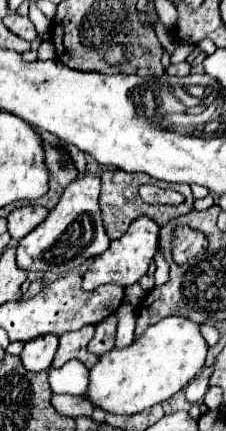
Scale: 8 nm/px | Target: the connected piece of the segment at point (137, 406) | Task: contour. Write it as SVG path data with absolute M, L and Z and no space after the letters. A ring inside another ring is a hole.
M180 315L166 317L160 323L150 325L146 333L140 339L134 339L128 347L114 347L100 355L98 363L90 369L88 391L82 397L86 397L92 407L104 409L106 413L142 413L144 409L170 399L184 385L188 385L204 367L206 353L208 345L196 323L190 323Z

